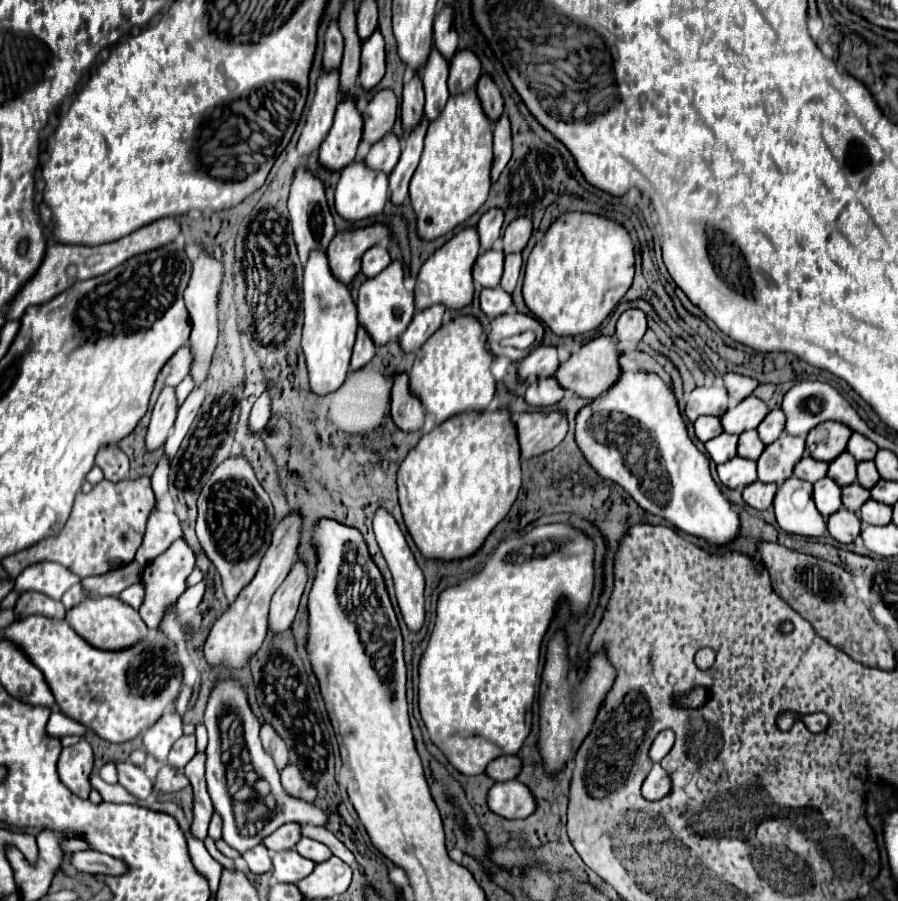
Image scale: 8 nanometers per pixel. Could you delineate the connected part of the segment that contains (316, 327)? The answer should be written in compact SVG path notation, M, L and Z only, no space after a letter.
M322 249L310 253L304 267L304 315L302 351L306 355L310 387L314 393L326 395L344 383L350 369L350 355L358 329L358 309L348 285L342 285L342 281L330 273L328 257Z

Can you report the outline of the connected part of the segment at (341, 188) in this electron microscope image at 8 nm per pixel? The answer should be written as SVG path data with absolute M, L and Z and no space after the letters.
M352 161L342 169L342 177L336 187L336 211L348 219L358 221L370 215L382 213L388 201L388 175L378 173L364 165L364 161Z

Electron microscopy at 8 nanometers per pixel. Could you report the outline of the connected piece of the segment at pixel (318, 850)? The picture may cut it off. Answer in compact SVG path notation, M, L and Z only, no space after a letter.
M302 837L302 839L296 843L296 851L298 851L302 857L306 857L306 859L310 859L310 861L316 861L316 863L326 861L326 859L332 855L326 845L322 845L322 843L314 841L314 839L308 839L308 837Z

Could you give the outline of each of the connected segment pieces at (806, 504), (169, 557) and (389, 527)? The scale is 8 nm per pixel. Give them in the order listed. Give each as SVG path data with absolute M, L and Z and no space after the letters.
M790 477L780 485L774 499L774 513L786 533L804 537L820 537L826 533L826 519L818 513L810 493L812 483L798 477Z
M180 537L142 571L142 585L144 585L146 595L140 605L140 617L148 625L148 629L160 629L160 623L166 617L168 609L174 607L178 597L188 589L186 579L194 571L194 565L196 565L196 555Z
M378 509L376 511L374 533L376 533L378 545L382 549L382 555L384 555L386 563L388 563L390 571L392 571L394 585L396 585L396 599L398 599L402 617L404 617L408 629L418 631L422 627L422 623L424 623L424 575L422 575L422 569L418 567L418 563L416 563L416 559L414 559L414 555L410 551L406 535L402 533L402 529L396 523L396 519L386 509Z

